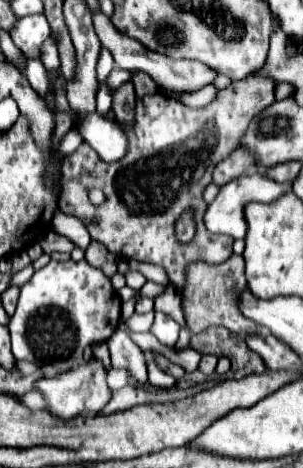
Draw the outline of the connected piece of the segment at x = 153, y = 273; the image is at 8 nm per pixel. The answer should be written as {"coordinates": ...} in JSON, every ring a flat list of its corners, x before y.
{"coordinates":[[129,260,129,268,138,270,147,280,151,280,160,285,167,285,170,282,165,270,158,265]]}

